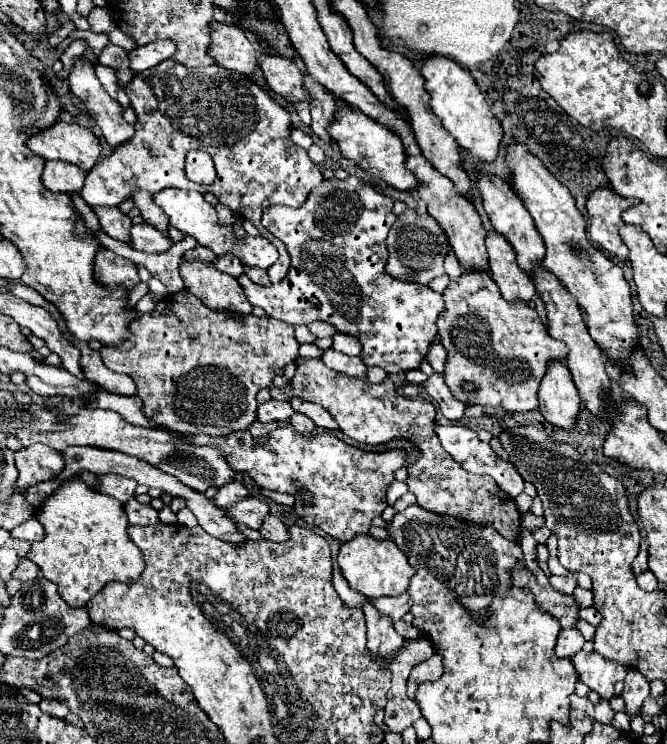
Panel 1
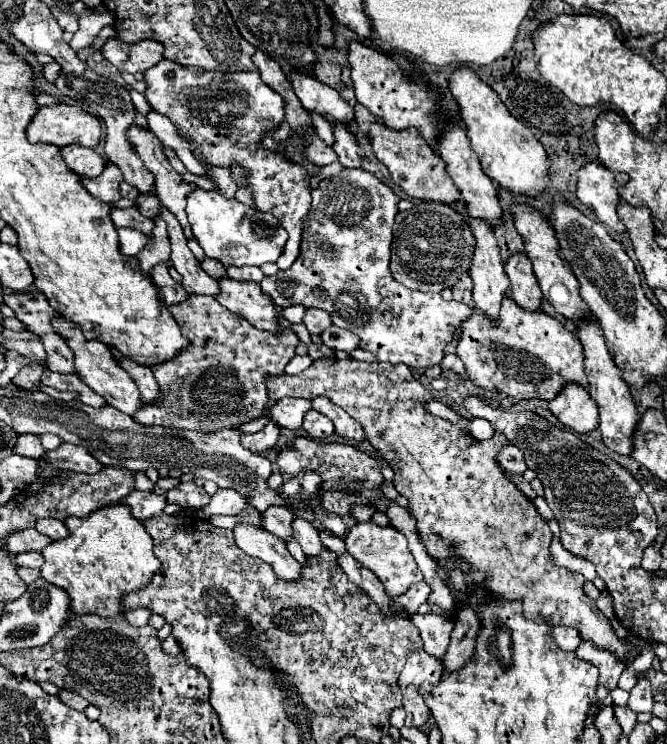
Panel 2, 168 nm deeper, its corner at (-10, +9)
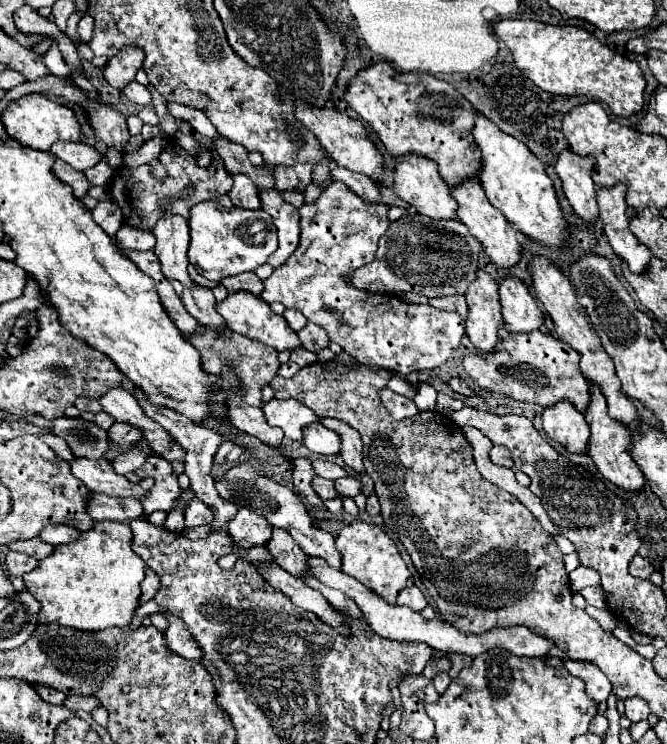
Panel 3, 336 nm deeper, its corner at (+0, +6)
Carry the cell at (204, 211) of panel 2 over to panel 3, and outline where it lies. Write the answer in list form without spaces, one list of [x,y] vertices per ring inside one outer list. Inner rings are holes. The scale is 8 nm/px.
[[[215,201],[195,205],[190,211],[189,263],[205,273],[217,273],[217,281],[243,271],[255,271],[277,249],[277,229],[263,209],[221,209]]]

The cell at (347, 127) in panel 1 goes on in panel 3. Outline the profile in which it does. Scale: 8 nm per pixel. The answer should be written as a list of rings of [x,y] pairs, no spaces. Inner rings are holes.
[[[409,155],[409,157],[399,157],[395,159],[395,193],[407,201],[409,205],[413,205],[417,209],[417,213],[427,215],[433,221],[441,221],[441,219],[457,219],[455,211],[457,211],[457,201],[451,197],[449,187],[445,185],[445,181],[441,179],[437,165],[431,159],[419,157],[419,155]]]

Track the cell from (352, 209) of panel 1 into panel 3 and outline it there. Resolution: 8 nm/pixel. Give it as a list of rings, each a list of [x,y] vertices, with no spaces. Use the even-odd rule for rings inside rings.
[[[333,183],[325,189],[317,203],[301,207],[301,243],[297,251],[285,261],[285,265],[277,267],[271,277],[263,281],[265,289],[261,299],[271,303],[279,301],[289,309],[301,311],[307,321],[321,325],[329,339],[339,343],[345,353],[357,359],[361,365],[377,365],[381,369],[397,371],[401,375],[413,371],[429,371],[437,369],[445,361],[453,359],[463,335],[465,335],[465,321],[457,313],[439,311],[431,305],[411,305],[401,301],[395,295],[373,295],[359,291],[347,283],[347,273],[357,267],[363,267],[375,259],[377,241],[383,237],[385,229],[389,227],[387,219],[389,207],[383,203],[365,203],[355,193],[347,189],[345,183]]]

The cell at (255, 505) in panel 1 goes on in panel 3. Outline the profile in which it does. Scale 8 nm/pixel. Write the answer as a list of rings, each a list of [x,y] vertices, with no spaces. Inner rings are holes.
[[[273,529],[273,537],[267,543],[269,553],[275,557],[275,563],[285,569],[287,573],[305,579],[309,575],[309,561],[307,555],[299,549],[293,537],[285,529]]]

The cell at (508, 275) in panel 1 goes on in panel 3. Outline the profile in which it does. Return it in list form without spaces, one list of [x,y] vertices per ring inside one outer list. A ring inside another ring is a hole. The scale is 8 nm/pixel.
[[[507,277],[499,283],[503,305],[503,325],[511,333],[529,333],[543,325],[545,315],[531,297],[527,285],[517,277]]]

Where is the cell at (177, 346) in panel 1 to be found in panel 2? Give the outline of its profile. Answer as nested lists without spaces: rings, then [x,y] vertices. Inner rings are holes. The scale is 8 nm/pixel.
[[[205,294],[187,296],[183,304],[179,302],[167,308],[181,326],[183,336],[189,338],[189,346],[171,360],[151,366],[163,402],[155,402],[155,406],[143,404],[133,418],[145,426],[171,426],[199,432],[231,430],[239,422],[259,418],[269,402],[265,378],[283,374],[287,362],[295,356],[299,344],[297,334],[291,328],[281,328],[275,334],[259,330]]]

